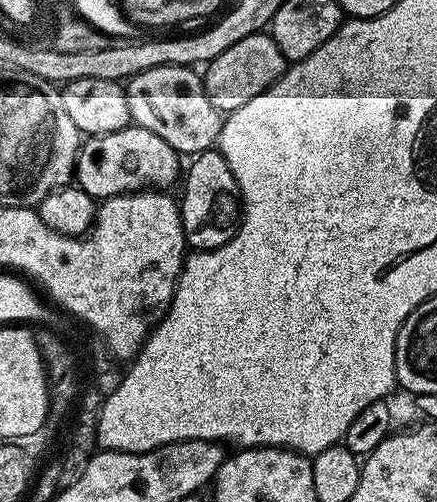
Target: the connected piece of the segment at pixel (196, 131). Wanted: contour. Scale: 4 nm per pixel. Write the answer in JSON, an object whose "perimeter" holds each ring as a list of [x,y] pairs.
{"perimeter":[[[163,64],[139,72],[127,81],[132,124],[158,134],[162,142],[170,142],[175,152],[199,154],[209,151],[220,139],[222,113],[210,102],[201,73],[195,67]]]}

